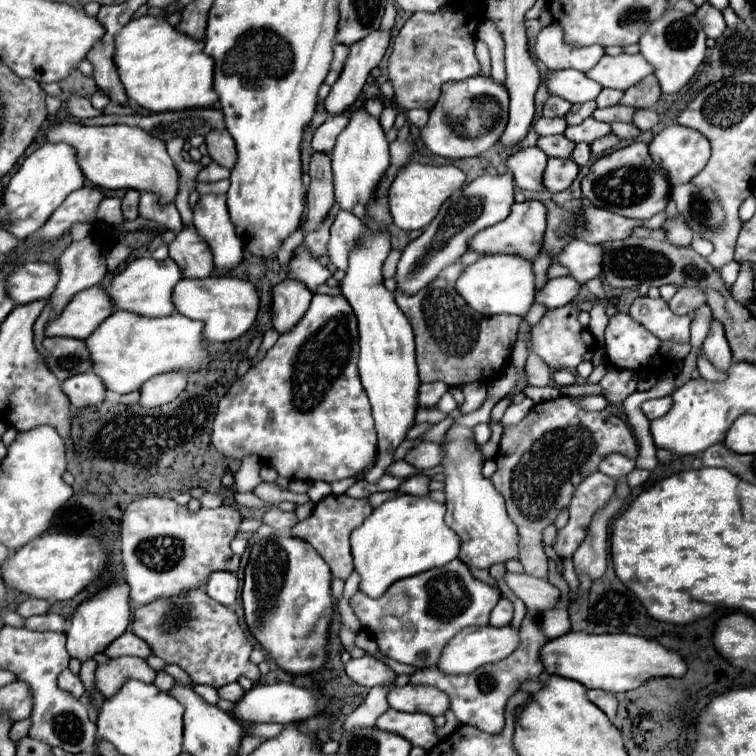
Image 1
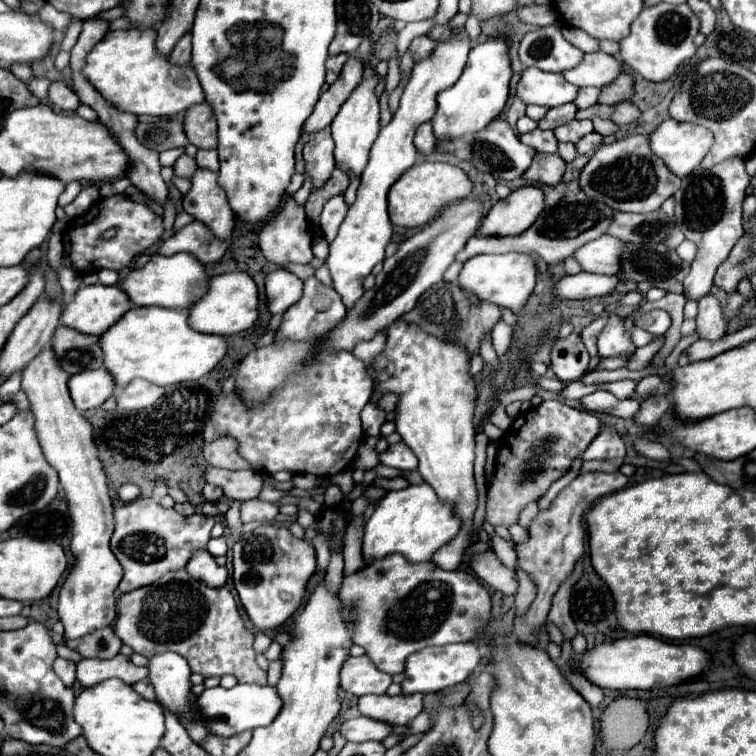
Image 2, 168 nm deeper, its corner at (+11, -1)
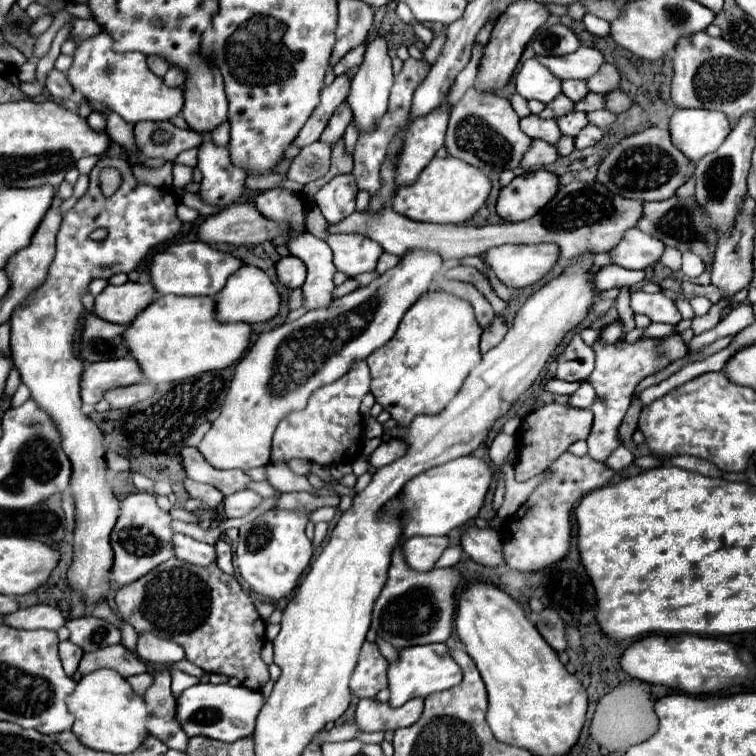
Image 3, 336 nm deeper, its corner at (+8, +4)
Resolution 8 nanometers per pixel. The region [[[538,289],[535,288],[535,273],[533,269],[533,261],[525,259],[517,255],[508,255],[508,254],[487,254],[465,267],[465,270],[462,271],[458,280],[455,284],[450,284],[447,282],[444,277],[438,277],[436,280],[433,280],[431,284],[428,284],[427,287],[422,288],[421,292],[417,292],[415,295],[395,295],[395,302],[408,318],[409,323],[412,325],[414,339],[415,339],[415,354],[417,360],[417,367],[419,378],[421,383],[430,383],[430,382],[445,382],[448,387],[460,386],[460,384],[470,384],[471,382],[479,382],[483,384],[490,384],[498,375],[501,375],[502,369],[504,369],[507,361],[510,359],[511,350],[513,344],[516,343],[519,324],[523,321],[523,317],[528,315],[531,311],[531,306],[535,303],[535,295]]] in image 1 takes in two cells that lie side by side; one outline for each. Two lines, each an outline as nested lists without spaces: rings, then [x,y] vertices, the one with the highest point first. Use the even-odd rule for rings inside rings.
[[[487,254],[465,267],[456,283],[456,291],[482,316],[509,314],[525,317],[535,303],[533,261],[517,255]]]
[[[438,277],[421,292],[415,295],[395,295],[395,302],[412,325],[415,339],[415,354],[421,383],[445,382],[448,387],[479,382],[490,384],[501,375],[510,359],[513,344],[516,343],[519,324],[523,317],[509,314],[482,316],[471,308],[467,301],[456,291],[456,287],[444,277]]]

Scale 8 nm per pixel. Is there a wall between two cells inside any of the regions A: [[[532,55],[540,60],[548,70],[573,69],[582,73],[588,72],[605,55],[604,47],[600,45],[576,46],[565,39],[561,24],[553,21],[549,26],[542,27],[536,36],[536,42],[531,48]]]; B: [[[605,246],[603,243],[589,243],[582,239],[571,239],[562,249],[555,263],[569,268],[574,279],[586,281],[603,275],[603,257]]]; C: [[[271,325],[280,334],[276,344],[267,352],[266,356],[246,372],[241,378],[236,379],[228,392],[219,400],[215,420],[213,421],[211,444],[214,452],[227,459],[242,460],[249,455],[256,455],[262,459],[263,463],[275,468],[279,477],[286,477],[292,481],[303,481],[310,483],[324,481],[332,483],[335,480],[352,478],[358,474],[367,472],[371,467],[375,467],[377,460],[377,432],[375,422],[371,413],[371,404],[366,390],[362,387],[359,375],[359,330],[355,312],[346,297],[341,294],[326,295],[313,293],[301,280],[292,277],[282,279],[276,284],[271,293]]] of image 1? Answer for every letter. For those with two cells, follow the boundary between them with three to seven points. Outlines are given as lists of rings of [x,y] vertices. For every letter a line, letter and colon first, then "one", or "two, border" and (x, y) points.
A: one
B: one
C: two, border (315, 293), (299, 320), (280, 335)

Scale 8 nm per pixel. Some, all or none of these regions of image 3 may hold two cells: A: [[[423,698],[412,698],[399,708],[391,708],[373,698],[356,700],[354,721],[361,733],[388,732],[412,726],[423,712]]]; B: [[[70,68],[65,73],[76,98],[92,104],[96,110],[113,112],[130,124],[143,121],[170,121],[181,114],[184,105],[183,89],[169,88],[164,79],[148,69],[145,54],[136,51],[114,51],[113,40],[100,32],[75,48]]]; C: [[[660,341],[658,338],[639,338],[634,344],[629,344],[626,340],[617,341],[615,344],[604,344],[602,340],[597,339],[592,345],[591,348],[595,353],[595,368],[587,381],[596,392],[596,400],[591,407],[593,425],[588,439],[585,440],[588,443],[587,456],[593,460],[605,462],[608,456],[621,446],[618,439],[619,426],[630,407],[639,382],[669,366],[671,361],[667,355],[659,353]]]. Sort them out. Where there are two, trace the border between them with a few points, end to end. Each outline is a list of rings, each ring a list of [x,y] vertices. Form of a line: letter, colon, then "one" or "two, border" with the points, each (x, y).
A: one
B: one
C: one

